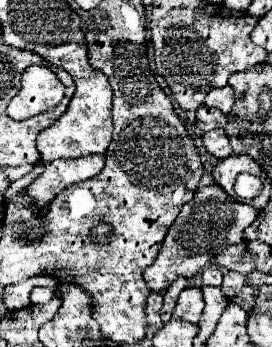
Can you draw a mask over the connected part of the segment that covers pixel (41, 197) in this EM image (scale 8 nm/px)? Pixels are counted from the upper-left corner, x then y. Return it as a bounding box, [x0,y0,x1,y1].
[27,154,103,210]

